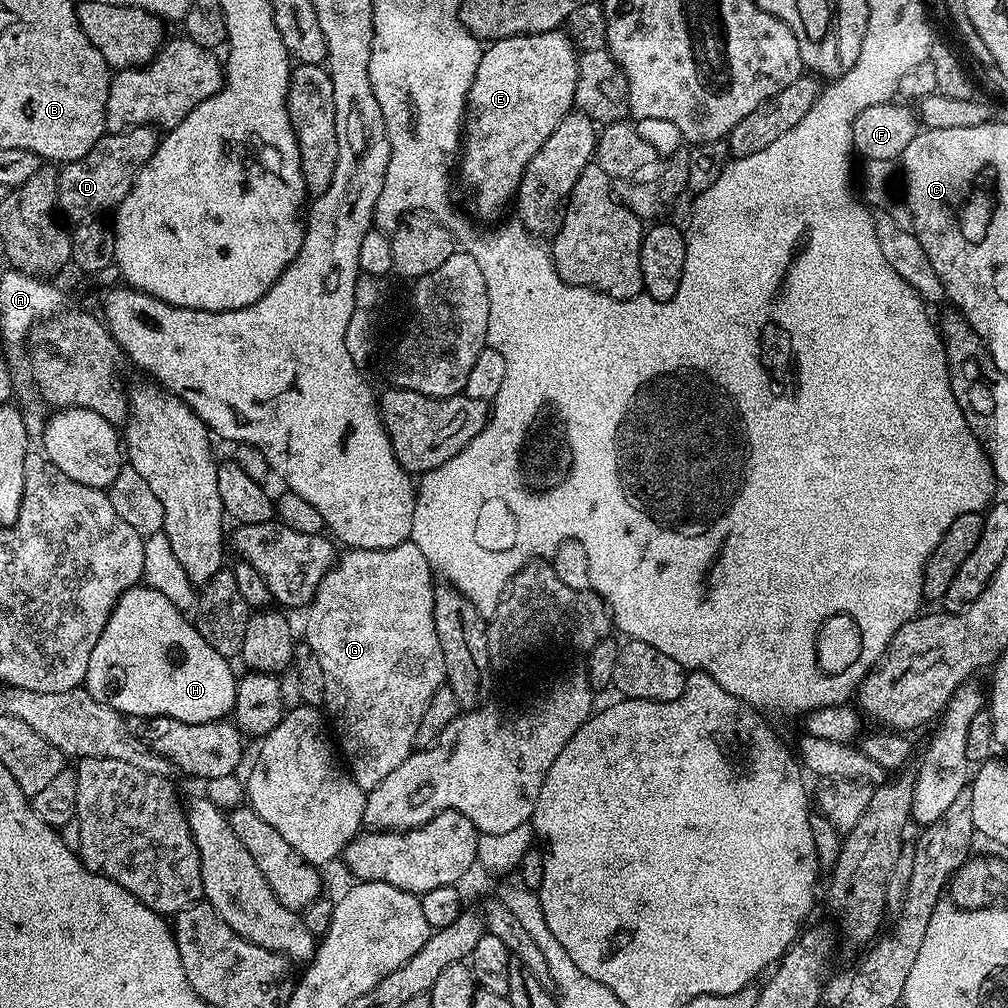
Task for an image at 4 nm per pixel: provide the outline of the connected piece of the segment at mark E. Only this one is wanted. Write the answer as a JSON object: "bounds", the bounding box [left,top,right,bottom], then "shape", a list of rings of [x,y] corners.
{"bounds":[458,31,578,220],"shape":[[[567,31],[527,32],[525,36],[507,36],[493,40],[484,48],[468,91],[464,110],[462,147],[458,157],[458,180],[472,195],[472,208],[484,220],[492,220],[513,203],[520,188],[522,174],[530,166],[530,158],[542,150],[542,142],[554,134],[562,118],[573,111],[578,86],[578,49]]]}

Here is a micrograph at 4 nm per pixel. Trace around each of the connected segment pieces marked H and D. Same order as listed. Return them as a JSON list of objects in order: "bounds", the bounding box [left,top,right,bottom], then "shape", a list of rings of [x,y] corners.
[{"bounds":[83,586,238,724],"shape":[[[137,586],[126,590],[122,594],[122,598],[116,600],[114,610],[110,614],[110,618],[94,646],[94,654],[90,654],[90,666],[86,670],[83,687],[88,689],[88,693],[91,696],[98,698],[98,702],[110,706],[115,712],[119,712],[128,718],[169,716],[170,718],[178,718],[182,722],[190,722],[191,724],[223,720],[236,706],[236,682],[238,676],[237,673],[232,673],[232,668],[228,664],[231,664],[229,657],[218,654],[218,650],[214,650],[214,646],[210,646],[210,642],[206,642],[206,638],[202,638],[202,634],[196,629],[195,623],[185,613],[180,612],[178,606],[174,606],[174,602],[170,602],[163,594],[158,594],[158,590],[147,586]]]},{"bounds":[58,126,162,222],"shape":[[[141,126],[123,132],[106,134],[86,154],[77,160],[67,161],[59,169],[58,208],[72,222],[99,217],[100,212],[114,210],[130,194],[136,176],[160,145],[162,136],[155,127]]]}]

